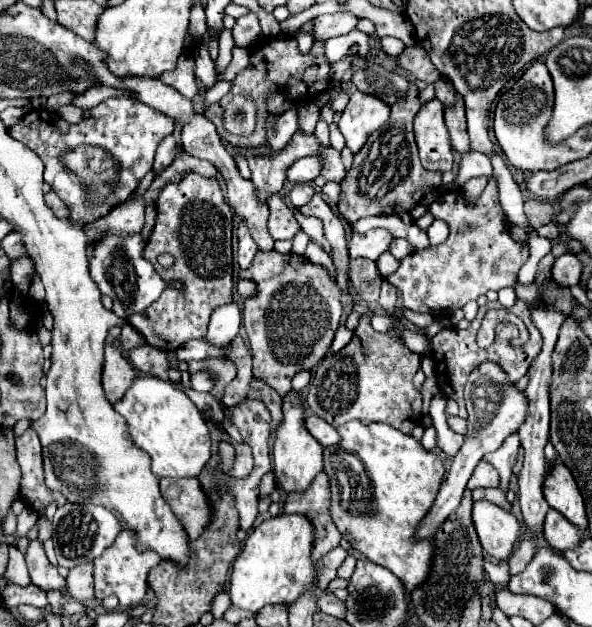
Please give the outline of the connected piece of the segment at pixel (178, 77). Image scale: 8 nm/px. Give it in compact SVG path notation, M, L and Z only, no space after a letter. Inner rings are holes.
M185 50L177 64L179 66L173 72L165 72L157 76L157 79L177 88L177 92L181 92L185 98L193 98L197 94L197 80L193 76L193 52Z

